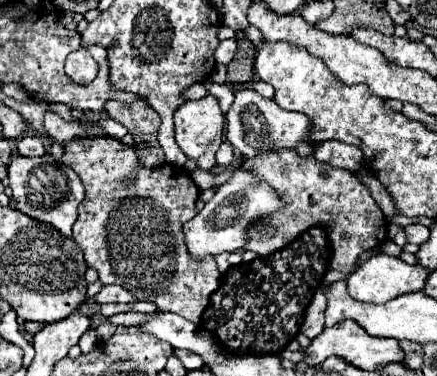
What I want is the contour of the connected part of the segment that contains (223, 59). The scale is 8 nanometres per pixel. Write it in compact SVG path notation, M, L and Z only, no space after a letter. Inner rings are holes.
M235 38L233 40L223 40L215 50L215 60L217 60L217 64L227 66L233 60L235 54L237 54L237 40Z

